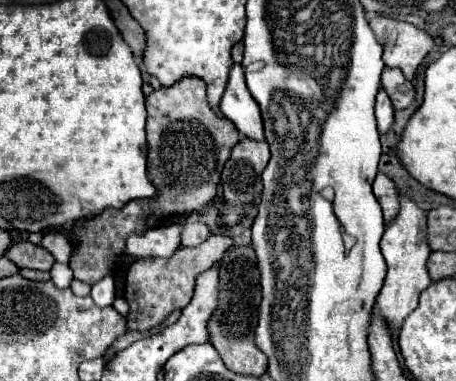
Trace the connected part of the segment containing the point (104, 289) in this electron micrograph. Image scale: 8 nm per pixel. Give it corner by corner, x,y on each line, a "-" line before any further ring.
105,276
91,288
91,298
99,306
111,306
115,300
115,282
111,276

